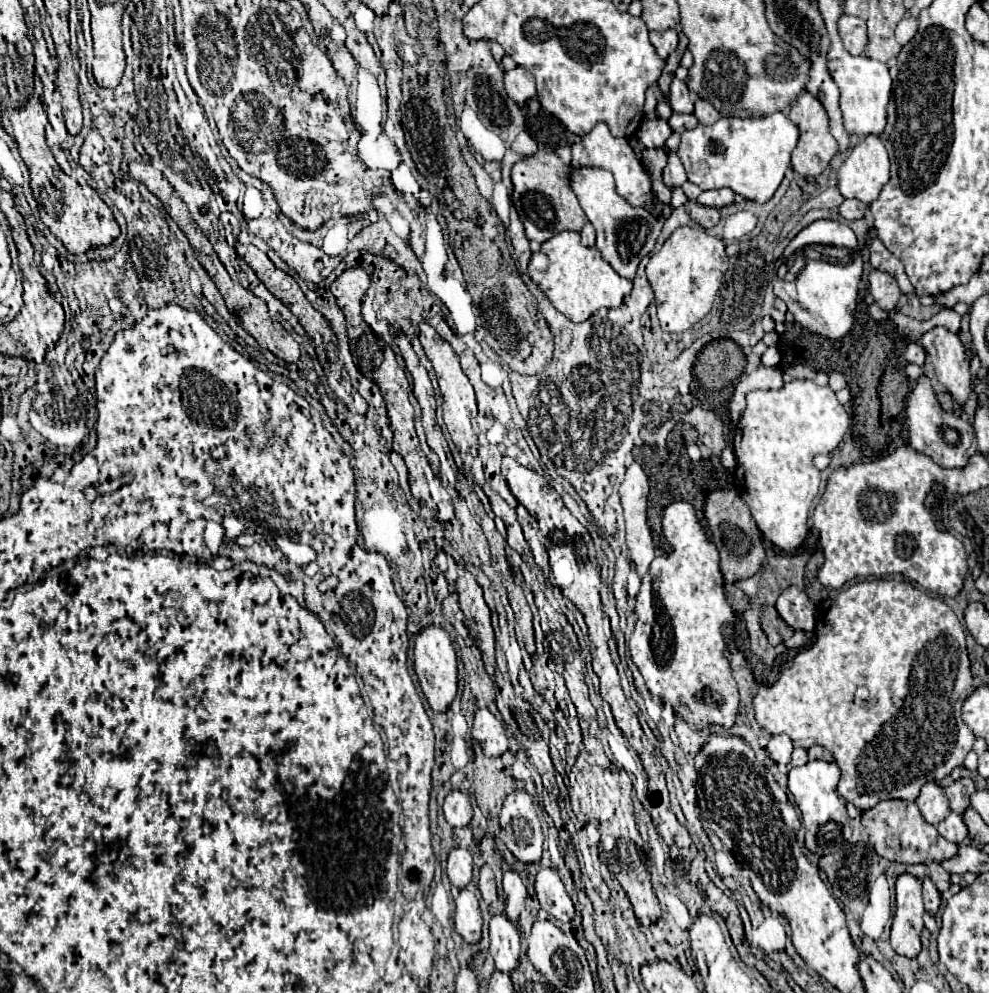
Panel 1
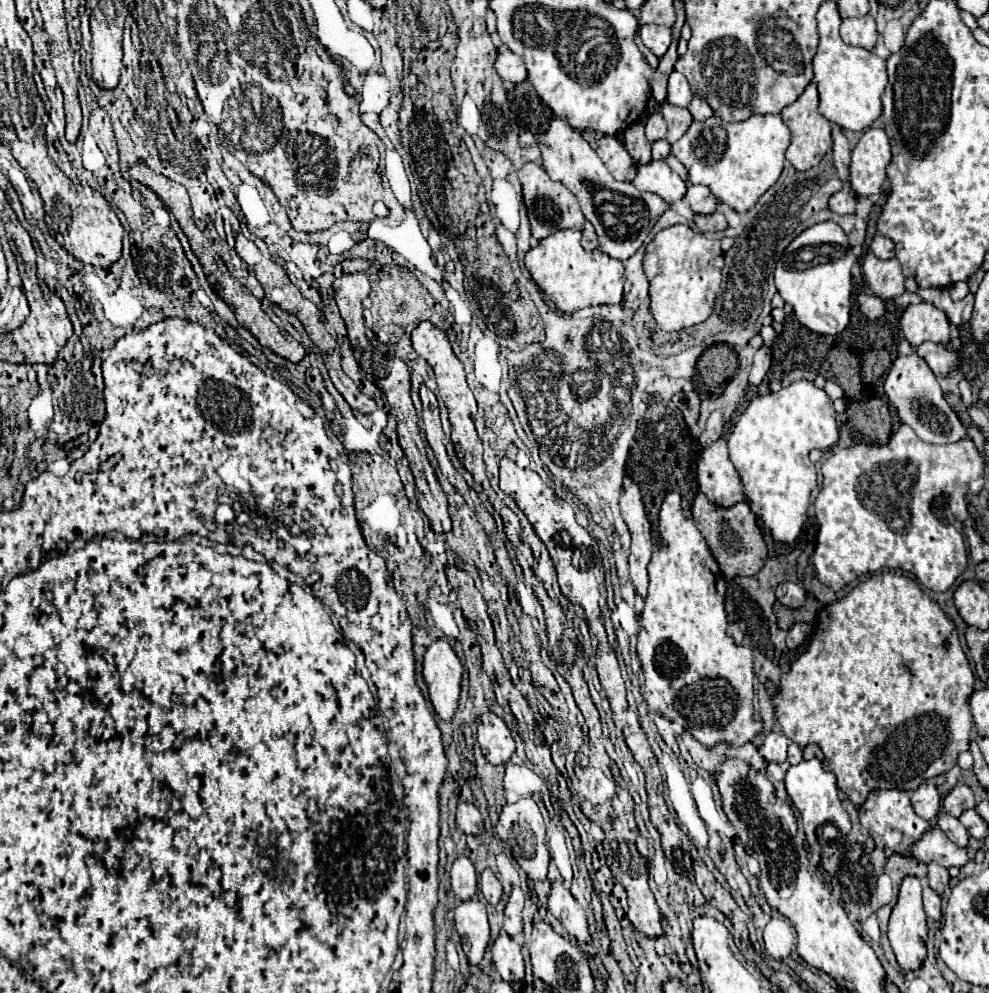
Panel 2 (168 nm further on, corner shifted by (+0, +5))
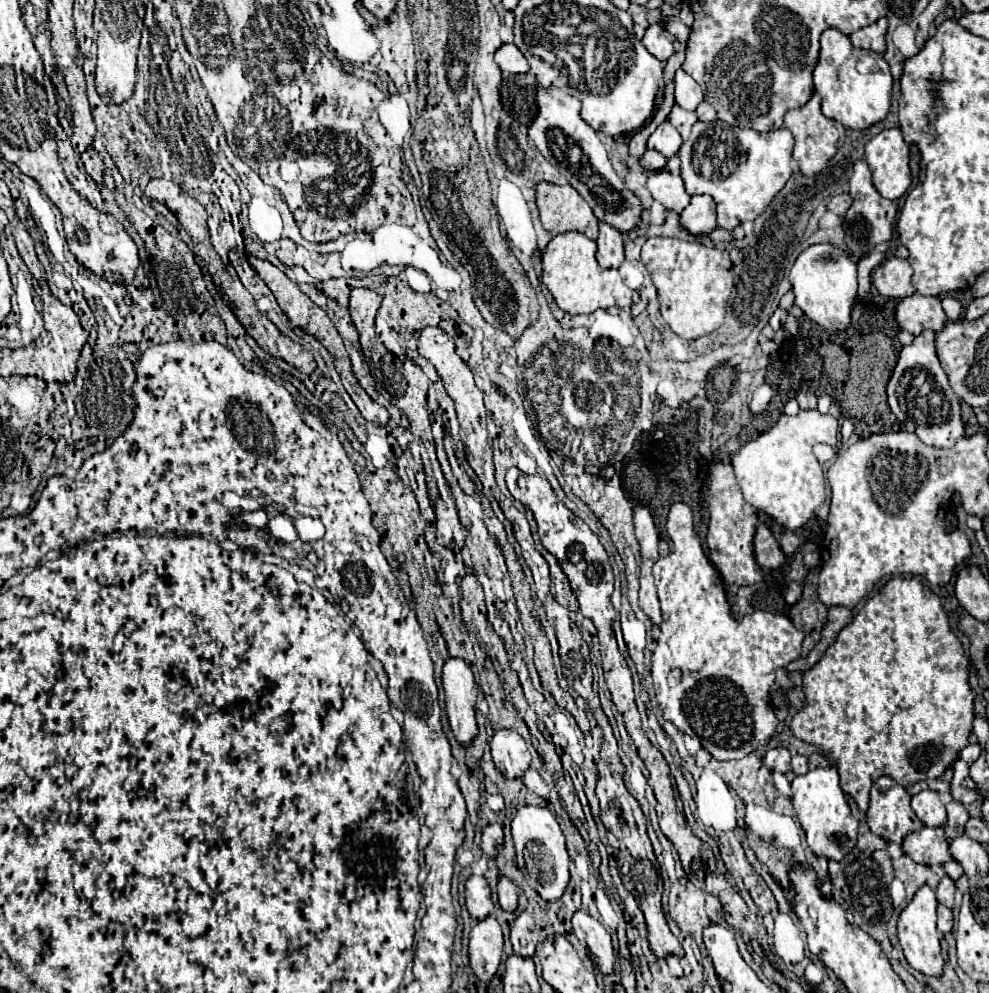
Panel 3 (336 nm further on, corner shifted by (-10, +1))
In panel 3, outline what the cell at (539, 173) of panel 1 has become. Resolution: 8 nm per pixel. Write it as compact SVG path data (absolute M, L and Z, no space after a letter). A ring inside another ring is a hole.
M541 180L537 184L537 208L541 224L551 236L575 230L597 240L597 218L573 186Z

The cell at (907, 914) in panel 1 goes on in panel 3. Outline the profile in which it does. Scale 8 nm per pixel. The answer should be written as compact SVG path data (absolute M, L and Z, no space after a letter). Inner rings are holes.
M923 886L917 890L909 906L901 912L899 922L897 922L899 944L903 948L903 954L909 966L925 976L941 976L941 968L943 968L943 958L941 958L941 948L939 948L939 940L943 938L943 934L935 926L935 920L937 920L935 910L937 910L935 892L929 886Z

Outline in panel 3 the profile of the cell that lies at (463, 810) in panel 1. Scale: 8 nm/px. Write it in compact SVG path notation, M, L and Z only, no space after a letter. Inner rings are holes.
M491 822L483 828L481 832L481 850L487 854L487 856L495 856L499 852L503 844L503 828L499 822Z

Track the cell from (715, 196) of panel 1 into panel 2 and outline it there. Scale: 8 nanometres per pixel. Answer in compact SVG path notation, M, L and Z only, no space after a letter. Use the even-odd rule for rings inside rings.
M687 186L685 200L695 214L713 214L717 210L717 200L705 186Z

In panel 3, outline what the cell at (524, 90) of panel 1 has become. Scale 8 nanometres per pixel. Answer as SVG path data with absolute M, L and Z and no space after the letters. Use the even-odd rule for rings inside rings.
M503 44L495 52L495 62L507 74L525 74L525 72L529 72L529 62L525 60L525 56L519 52L519 48L515 44Z

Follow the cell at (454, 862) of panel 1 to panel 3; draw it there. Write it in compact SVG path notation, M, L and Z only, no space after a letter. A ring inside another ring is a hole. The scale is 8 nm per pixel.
M469 876L465 882L465 900L471 918L481 920L493 912L491 888L483 876Z

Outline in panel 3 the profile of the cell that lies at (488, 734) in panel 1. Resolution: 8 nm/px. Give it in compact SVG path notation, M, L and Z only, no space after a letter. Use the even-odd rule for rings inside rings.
M497 730L491 738L491 754L497 770L505 778L519 778L529 768L531 754L527 742L513 730Z

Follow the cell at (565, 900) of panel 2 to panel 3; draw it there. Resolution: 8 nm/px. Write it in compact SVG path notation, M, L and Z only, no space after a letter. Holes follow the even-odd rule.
M577 910L573 914L573 932L575 936L583 936L589 954L593 956L593 964L603 972L603 974L611 974L613 972L613 962L615 962L615 954L613 954L613 944L611 944L611 936L607 934L607 930L601 926L599 920L595 920L591 914Z

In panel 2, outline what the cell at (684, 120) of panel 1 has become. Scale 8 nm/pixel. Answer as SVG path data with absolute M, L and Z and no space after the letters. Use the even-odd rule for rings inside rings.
M667 102L661 106L661 114L667 120L667 128L669 128L667 142L669 144L677 142L693 122L691 112L687 108L679 108L679 106L673 106L673 104L667 104Z

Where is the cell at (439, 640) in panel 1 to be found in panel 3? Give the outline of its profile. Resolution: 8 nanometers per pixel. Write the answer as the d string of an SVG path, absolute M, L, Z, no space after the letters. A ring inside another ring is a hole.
M449 658L443 664L443 688L445 688L445 708L451 730L455 738L467 746L475 734L475 698L477 684L473 680L471 668L461 658Z

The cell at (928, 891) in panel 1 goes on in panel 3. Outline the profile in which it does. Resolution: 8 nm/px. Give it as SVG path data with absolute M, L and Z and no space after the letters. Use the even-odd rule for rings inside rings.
M939 906L937 908L937 928L943 932L943 934L947 934L947 932L951 932L951 928L953 928L953 912L947 908L947 906Z

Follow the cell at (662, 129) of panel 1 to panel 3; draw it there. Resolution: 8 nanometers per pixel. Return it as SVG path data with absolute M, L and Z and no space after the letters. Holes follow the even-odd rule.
M665 120L665 122L649 136L649 140L647 140L647 146L653 148L653 150L657 150L657 152L661 152L665 158L671 158L671 156L681 148L681 144L683 144L683 140L681 140L677 128L675 128L669 120Z

